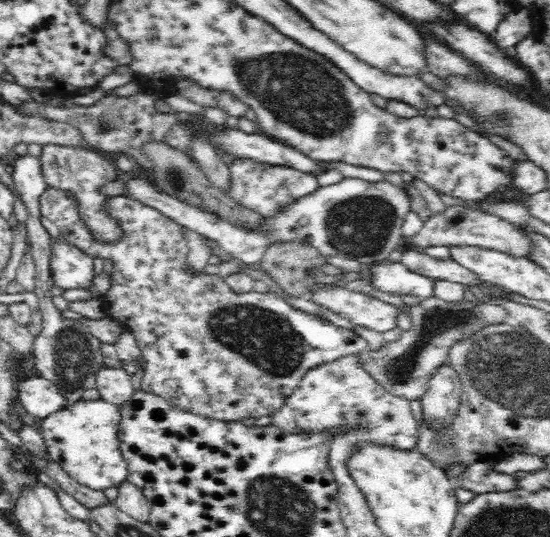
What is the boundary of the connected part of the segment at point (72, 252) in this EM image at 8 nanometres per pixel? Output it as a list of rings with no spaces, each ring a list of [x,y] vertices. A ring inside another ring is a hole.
[[[67,240],[54,241],[54,253],[51,260],[56,286],[63,290],[93,289],[95,265],[93,258],[82,253]]]

